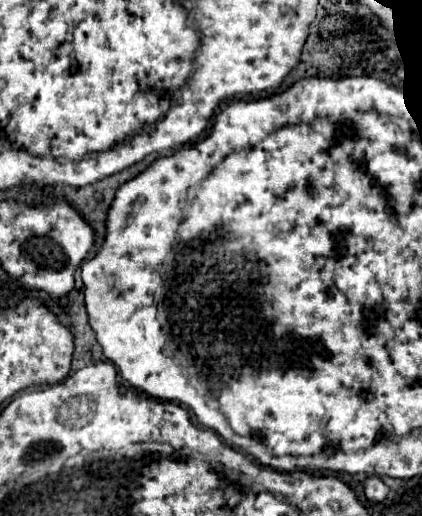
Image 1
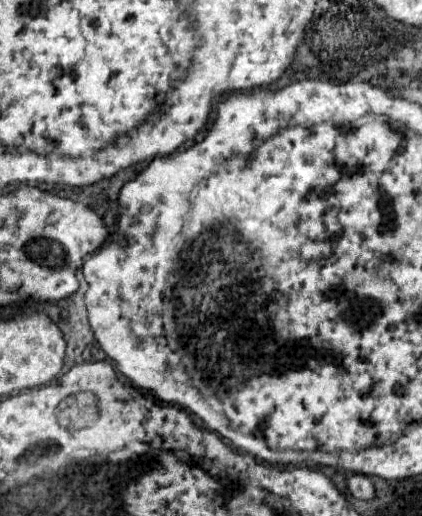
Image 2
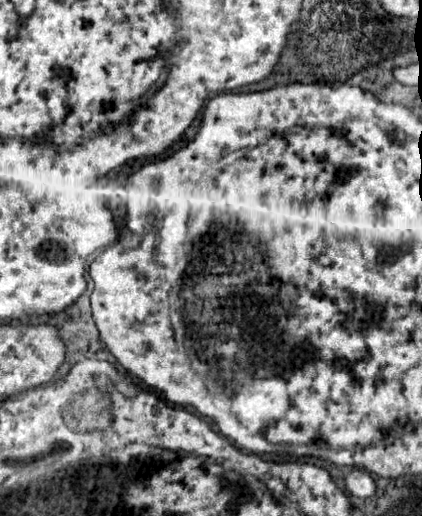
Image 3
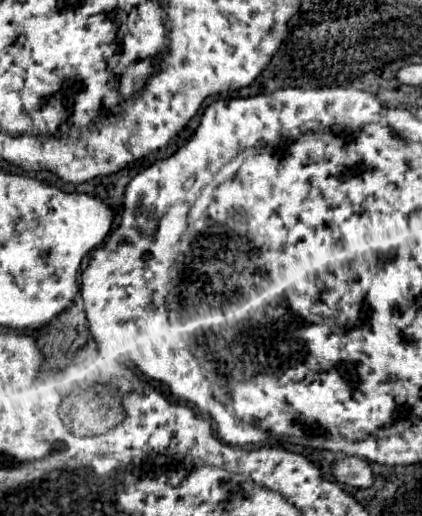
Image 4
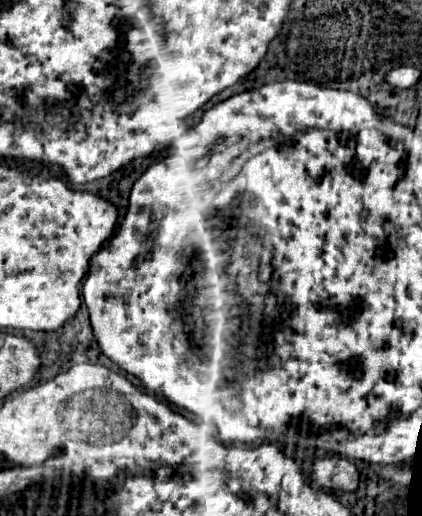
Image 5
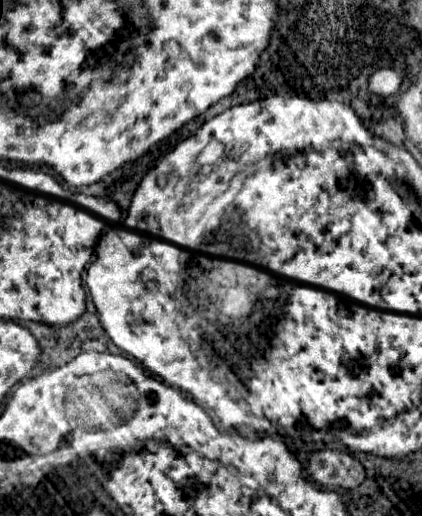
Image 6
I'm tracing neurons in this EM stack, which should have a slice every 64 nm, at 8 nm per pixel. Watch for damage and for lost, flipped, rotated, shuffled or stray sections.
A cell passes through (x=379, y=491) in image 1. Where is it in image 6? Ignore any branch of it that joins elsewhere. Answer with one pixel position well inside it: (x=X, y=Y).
(x=329, y=467)

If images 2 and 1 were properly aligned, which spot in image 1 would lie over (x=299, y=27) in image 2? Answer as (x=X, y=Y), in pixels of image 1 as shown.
(x=295, y=27)

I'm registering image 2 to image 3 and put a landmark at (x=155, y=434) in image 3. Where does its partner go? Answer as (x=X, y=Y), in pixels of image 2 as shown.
(x=149, y=434)

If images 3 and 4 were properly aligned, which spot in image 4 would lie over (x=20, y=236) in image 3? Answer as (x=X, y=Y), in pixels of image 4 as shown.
(x=11, y=239)

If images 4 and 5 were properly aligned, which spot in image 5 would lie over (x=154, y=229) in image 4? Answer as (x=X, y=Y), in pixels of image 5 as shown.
(x=152, y=235)

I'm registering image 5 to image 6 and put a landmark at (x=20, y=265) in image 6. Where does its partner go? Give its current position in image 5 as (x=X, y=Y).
(x=16, y=277)

